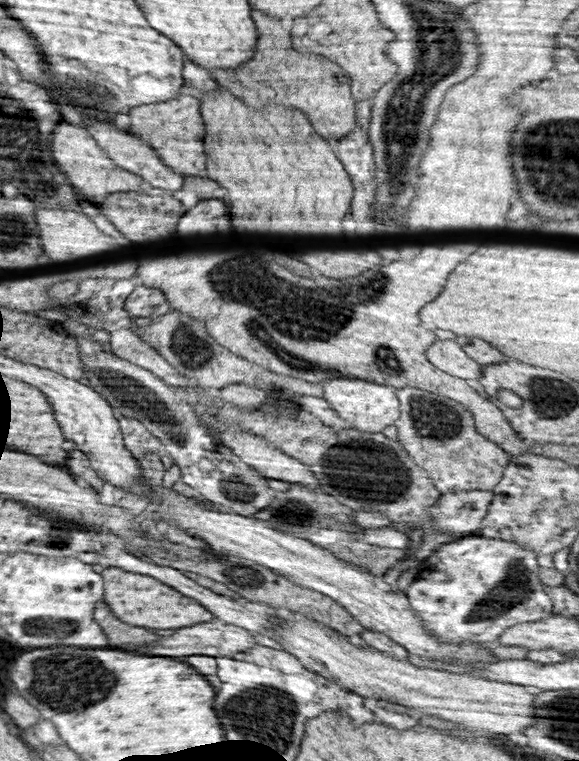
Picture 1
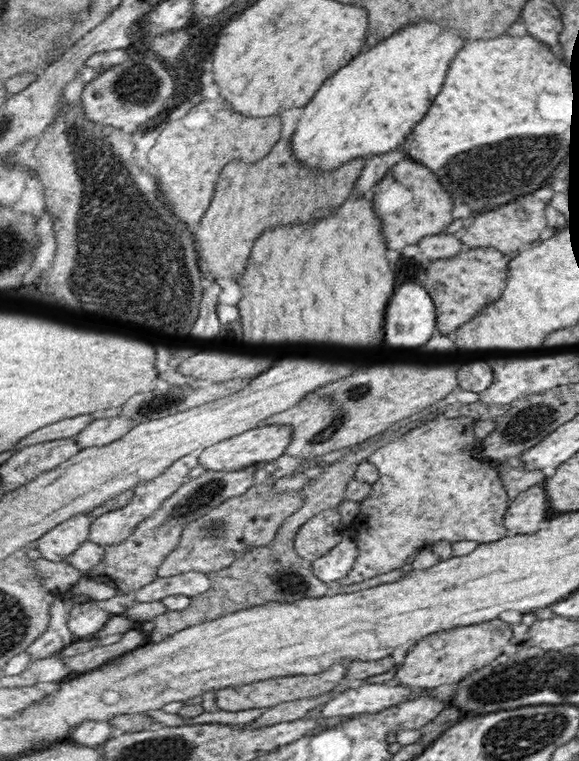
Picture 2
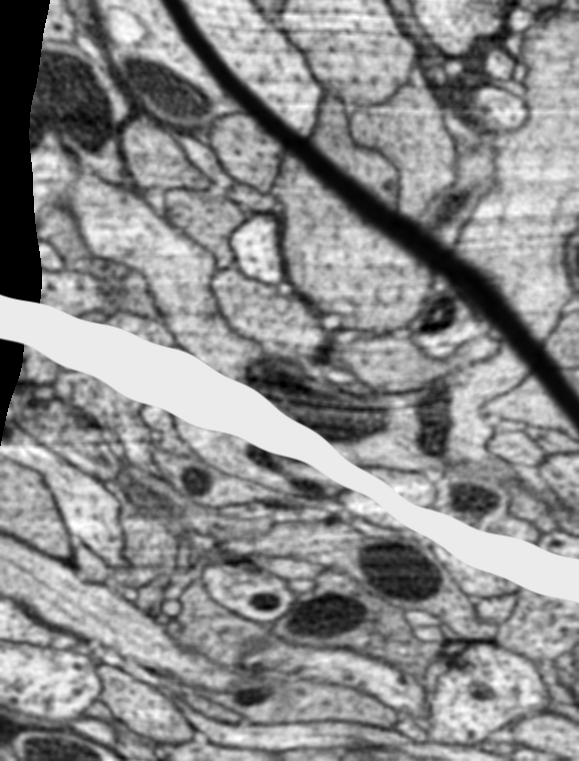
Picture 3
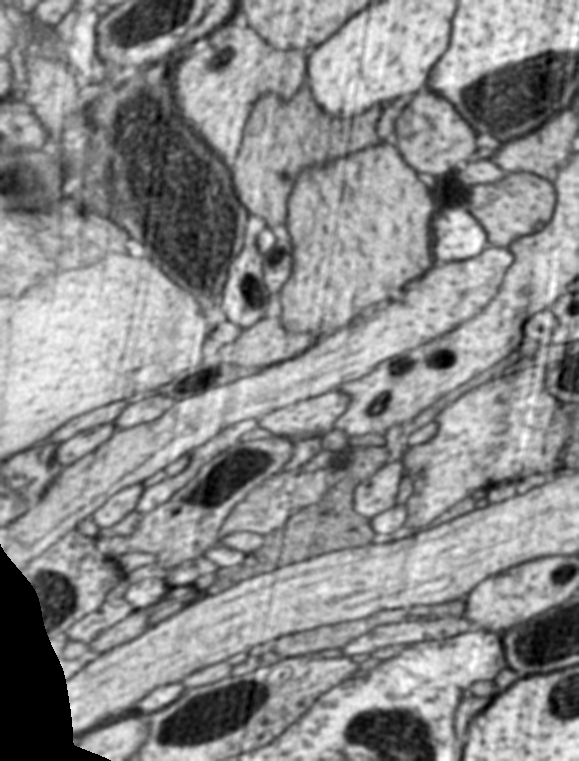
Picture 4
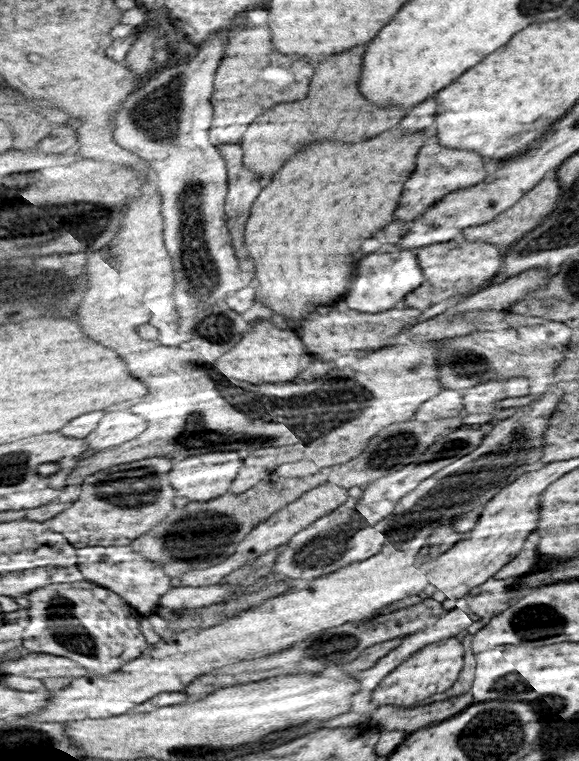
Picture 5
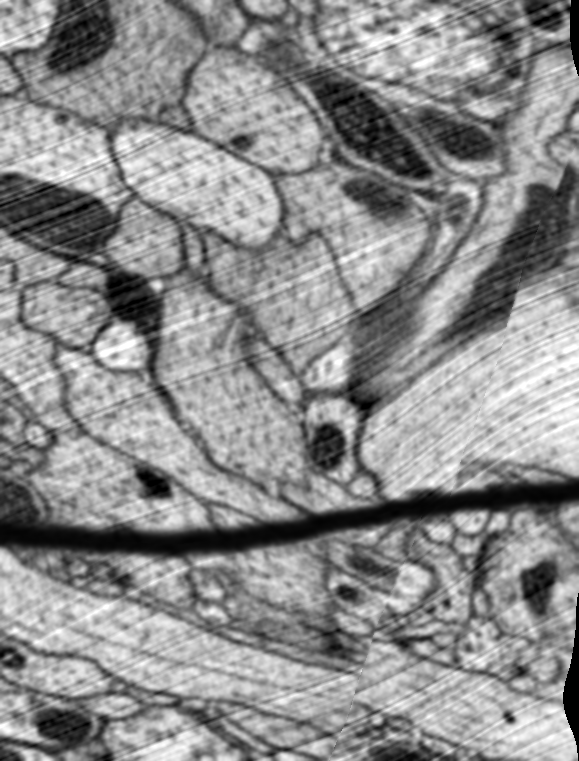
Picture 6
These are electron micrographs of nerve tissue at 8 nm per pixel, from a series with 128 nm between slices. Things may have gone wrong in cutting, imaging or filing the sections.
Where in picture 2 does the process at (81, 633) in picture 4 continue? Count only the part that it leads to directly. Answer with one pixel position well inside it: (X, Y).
(58, 637)

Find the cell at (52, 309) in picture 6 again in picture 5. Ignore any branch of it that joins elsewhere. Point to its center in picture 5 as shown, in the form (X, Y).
(452, 269)

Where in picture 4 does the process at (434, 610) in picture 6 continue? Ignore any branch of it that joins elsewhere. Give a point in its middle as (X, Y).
(184, 528)

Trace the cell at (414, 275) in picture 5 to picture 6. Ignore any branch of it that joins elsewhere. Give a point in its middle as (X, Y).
(121, 345)

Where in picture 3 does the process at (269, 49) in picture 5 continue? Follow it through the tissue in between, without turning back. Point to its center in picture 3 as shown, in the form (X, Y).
(409, 128)

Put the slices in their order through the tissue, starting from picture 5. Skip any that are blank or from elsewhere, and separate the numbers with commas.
5, 1, 3, 2, 4, 6

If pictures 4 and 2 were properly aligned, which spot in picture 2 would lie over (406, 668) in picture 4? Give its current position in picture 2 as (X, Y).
(341, 730)

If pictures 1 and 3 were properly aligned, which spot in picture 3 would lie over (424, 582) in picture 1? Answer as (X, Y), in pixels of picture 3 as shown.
(447, 672)

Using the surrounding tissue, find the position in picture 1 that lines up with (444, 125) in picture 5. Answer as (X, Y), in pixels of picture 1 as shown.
(170, 72)

